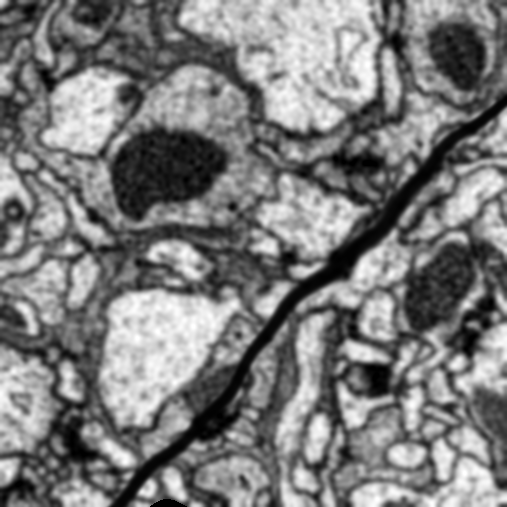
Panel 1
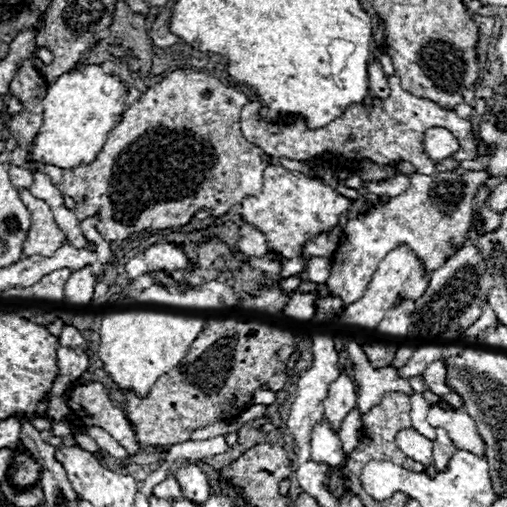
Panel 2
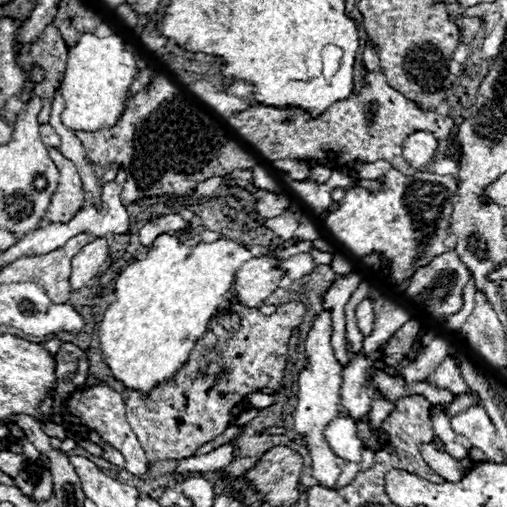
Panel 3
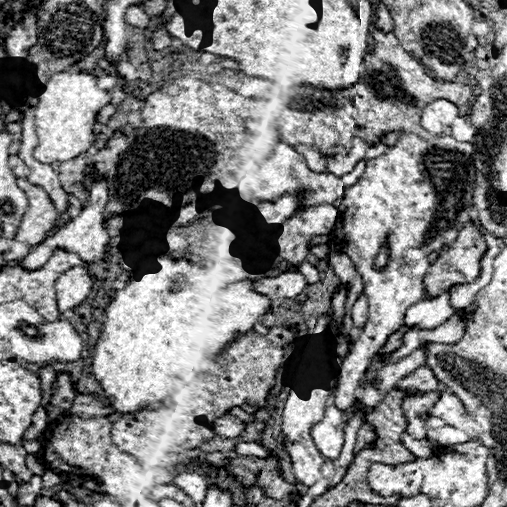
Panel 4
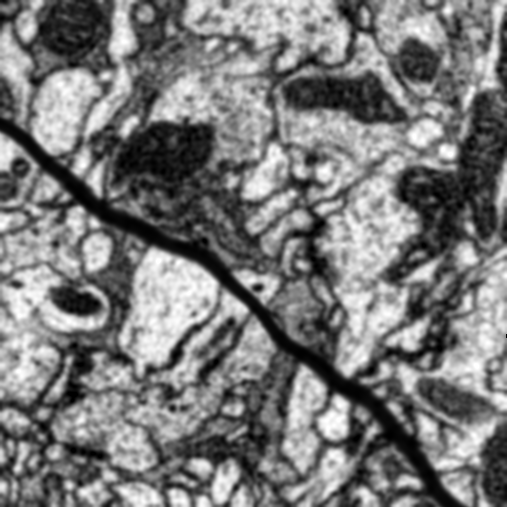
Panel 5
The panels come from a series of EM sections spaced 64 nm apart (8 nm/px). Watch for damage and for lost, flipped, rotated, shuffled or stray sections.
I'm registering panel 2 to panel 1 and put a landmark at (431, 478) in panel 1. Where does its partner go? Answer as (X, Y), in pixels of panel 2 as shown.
(432, 473)

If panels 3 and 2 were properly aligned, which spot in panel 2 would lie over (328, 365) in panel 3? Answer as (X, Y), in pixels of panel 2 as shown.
(323, 356)

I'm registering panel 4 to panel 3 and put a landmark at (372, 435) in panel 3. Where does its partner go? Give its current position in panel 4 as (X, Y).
(354, 436)

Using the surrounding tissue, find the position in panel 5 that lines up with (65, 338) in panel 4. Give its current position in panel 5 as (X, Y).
(92, 306)

